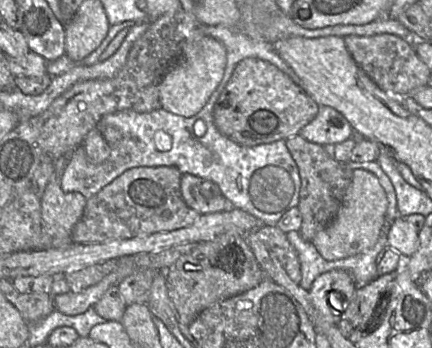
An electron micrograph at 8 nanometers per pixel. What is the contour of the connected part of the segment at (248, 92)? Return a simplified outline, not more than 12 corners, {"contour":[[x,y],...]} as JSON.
{"contour":[[241,60],[213,107],[247,147],[286,140],[320,109],[287,74]]}

